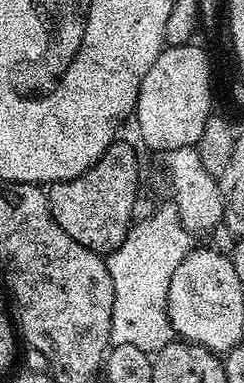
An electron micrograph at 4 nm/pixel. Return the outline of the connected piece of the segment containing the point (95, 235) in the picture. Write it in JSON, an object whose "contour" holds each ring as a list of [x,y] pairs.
{"contour":[[[124,139],[115,140],[111,147],[107,147],[99,163],[95,163],[95,167],[91,167],[74,181],[61,181],[58,185],[48,186],[49,206],[55,223],[59,223],[59,227],[63,227],[63,231],[67,231],[67,235],[71,235],[75,243],[87,247],[92,253],[113,253],[127,239],[130,226],[135,221],[133,208],[137,205],[137,192],[141,189],[141,161],[137,158],[138,146],[134,145]]]}

